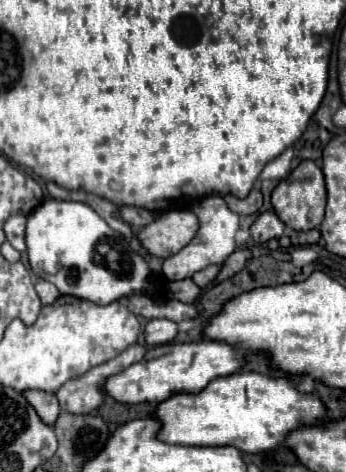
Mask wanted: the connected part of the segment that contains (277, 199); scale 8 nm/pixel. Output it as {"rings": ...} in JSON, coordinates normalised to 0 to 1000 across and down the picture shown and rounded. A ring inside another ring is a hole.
{"rings":[[[876,339],[824,381],[812,381],[789,411],[783,432],[795,441],[795,453],[847,487],[905,487],[928,475],[934,449],[939,449],[939,381],[928,356],[905,339]]]}

